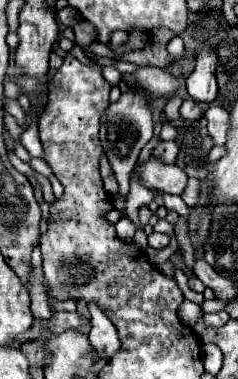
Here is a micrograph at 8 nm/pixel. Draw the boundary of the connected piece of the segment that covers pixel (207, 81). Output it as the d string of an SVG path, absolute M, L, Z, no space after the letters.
M208 44L198 50L196 68L186 80L188 94L194 100L200 100L206 104L214 102L218 96L218 84L216 84L216 60L218 60L218 56L212 54L210 50L212 48Z

